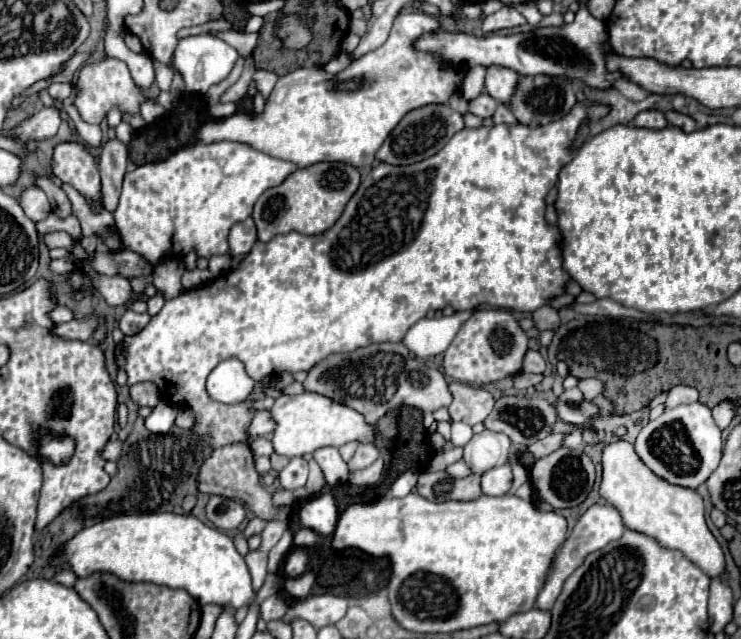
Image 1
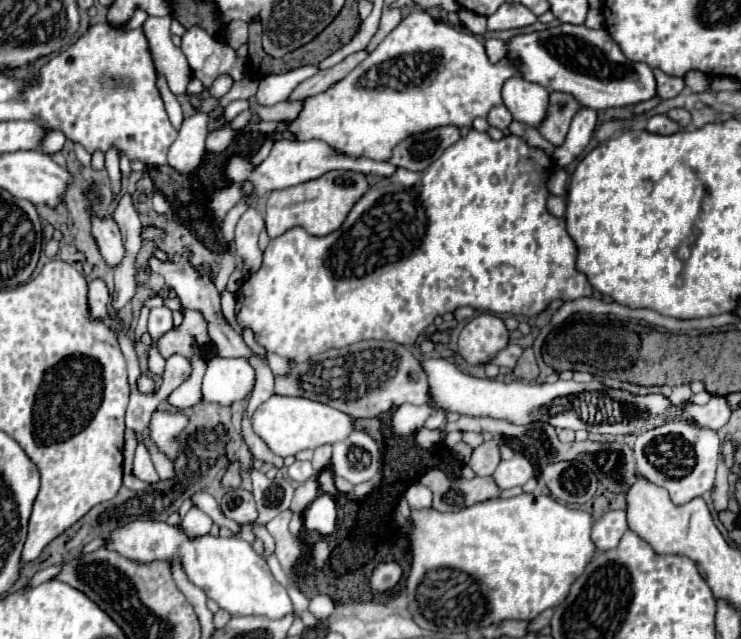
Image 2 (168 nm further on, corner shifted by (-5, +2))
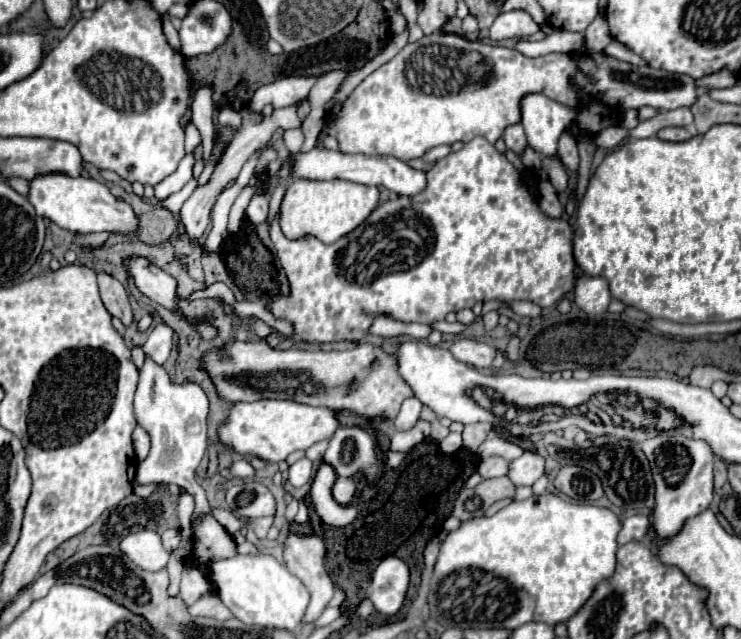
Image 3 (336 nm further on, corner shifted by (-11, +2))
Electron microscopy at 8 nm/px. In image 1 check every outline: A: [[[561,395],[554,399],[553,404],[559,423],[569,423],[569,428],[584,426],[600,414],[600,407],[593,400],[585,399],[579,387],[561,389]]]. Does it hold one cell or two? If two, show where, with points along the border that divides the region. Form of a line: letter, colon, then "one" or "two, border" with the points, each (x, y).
A: one

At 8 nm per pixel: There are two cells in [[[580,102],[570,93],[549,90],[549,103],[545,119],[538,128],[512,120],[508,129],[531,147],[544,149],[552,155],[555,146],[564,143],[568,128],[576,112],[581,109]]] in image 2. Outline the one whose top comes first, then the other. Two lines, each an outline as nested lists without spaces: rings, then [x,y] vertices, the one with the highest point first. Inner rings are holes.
[[[549,90],[546,117],[539,124],[537,131],[552,145],[561,145],[569,131],[570,121],[581,107],[580,102],[572,94]]]
[[[512,120],[508,126],[508,129],[510,130],[510,134],[514,134],[521,139],[524,139],[524,141],[529,143],[531,147],[539,147],[539,149],[544,149],[548,155],[553,154],[555,145],[547,142],[547,139],[542,138],[542,134],[537,131],[537,128],[520,123],[520,121]]]

